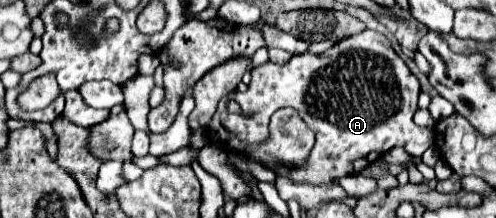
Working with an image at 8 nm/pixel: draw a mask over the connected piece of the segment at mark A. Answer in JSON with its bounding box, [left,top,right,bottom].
[212,29,436,183]

